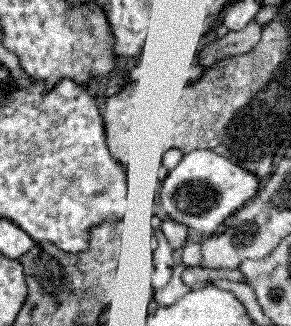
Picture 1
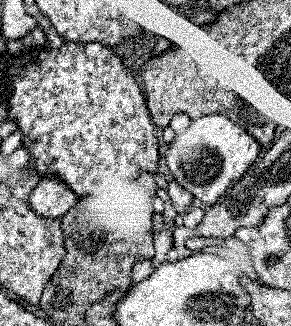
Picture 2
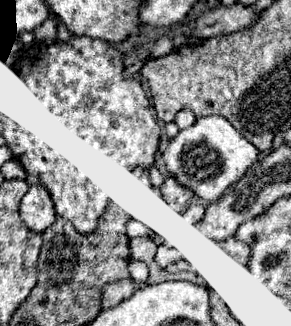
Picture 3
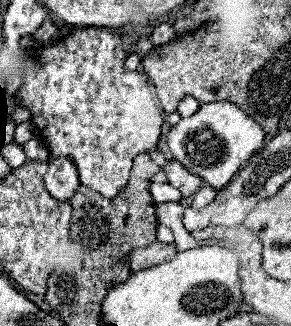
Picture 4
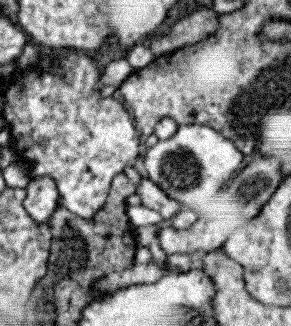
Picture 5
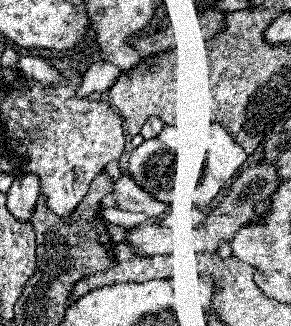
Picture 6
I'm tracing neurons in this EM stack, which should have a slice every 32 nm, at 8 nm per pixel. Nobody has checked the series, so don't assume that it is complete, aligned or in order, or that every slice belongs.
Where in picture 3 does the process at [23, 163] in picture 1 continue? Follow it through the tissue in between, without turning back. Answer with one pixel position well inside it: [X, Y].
[83, 118]

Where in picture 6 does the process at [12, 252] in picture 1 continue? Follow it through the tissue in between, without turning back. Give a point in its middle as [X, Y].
[22, 197]

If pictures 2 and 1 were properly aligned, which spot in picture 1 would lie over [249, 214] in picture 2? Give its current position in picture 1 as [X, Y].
[254, 243]

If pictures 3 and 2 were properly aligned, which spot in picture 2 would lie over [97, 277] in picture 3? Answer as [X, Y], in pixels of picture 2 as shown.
[125, 247]

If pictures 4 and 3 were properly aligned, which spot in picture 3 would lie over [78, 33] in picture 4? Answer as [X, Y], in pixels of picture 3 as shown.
[77, 40]

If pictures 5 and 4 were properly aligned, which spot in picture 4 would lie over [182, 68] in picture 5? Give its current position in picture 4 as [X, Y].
[203, 44]

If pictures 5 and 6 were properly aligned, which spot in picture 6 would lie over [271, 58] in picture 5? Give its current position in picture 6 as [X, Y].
[285, 57]

